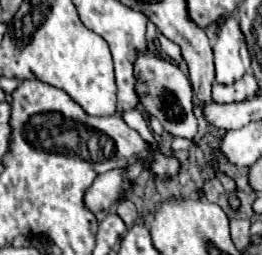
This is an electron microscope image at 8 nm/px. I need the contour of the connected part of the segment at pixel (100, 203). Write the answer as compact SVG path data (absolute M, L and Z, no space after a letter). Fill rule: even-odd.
M111 169L95 177L93 185L85 191L83 203L91 213L97 215L99 211L107 211L121 197L125 197L129 187L131 183L125 177L125 169Z

